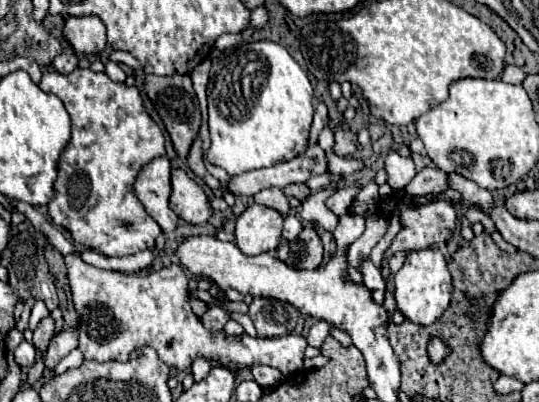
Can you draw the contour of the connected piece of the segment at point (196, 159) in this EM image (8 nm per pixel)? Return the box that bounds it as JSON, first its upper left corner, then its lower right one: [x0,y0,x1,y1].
[187,137,223,197]

